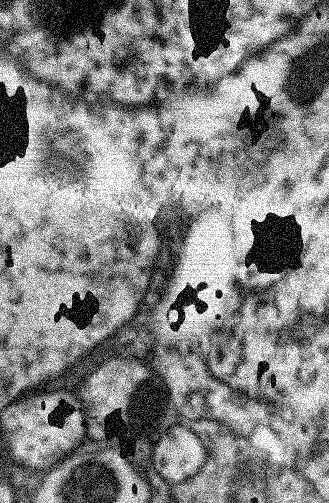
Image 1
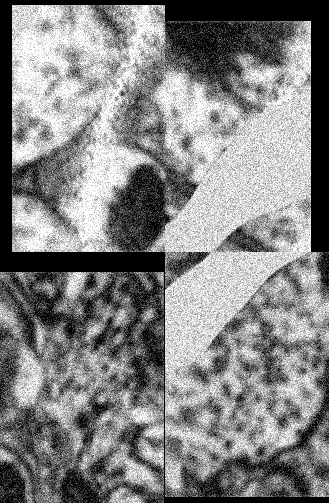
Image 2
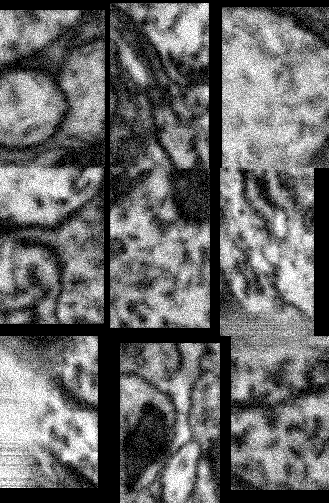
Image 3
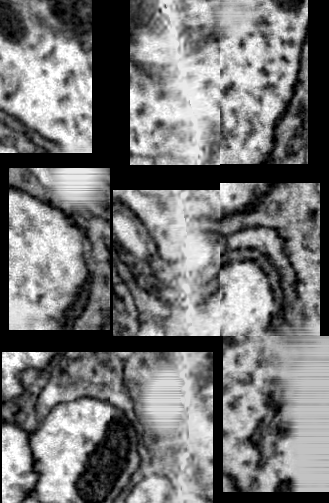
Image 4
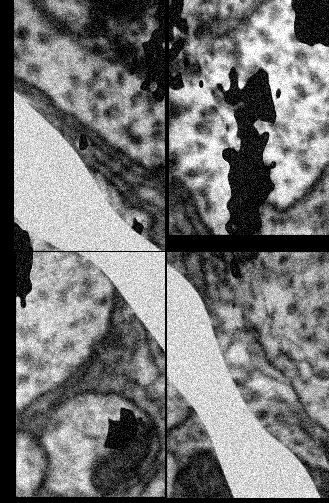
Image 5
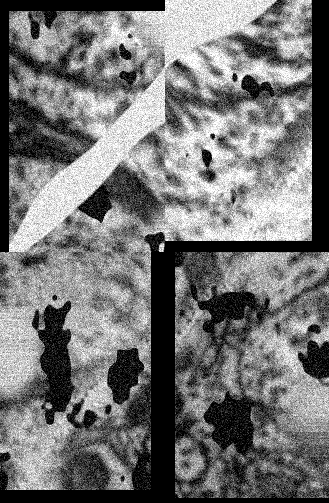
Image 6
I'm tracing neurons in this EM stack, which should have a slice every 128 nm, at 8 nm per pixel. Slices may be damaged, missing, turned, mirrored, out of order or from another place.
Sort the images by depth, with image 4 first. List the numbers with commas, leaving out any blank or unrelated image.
4, 2, 3, 5, 1, 6

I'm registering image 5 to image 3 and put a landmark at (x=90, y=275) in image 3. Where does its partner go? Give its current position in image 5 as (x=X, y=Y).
(x=309, y=263)

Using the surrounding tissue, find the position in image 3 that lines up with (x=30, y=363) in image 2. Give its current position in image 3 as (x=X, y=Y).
(x=157, y=116)

